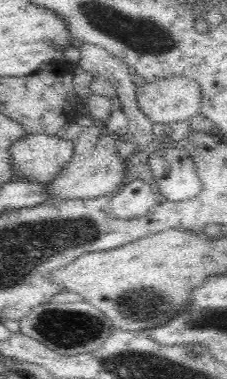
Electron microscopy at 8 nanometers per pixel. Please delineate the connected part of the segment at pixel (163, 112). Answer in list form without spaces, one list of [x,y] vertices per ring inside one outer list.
[[[170,76],[136,89],[136,100],[153,124],[191,120],[201,109],[199,84],[185,76]]]

